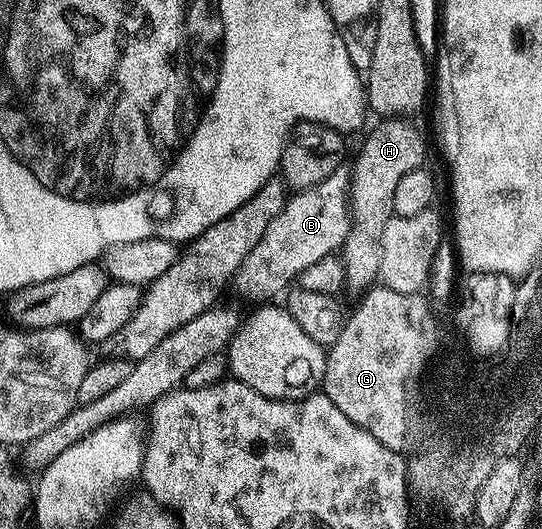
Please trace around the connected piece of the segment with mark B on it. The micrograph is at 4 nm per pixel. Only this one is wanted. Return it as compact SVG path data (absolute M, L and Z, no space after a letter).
M341 166L325 177L321 185L294 192L288 198L281 213L269 221L269 229L265 229L261 241L253 245L253 253L241 261L233 280L233 291L235 287L241 298L252 299L255 305L274 300L271 299L274 295L282 296L309 265L342 248L350 227L349 171L346 166Z

